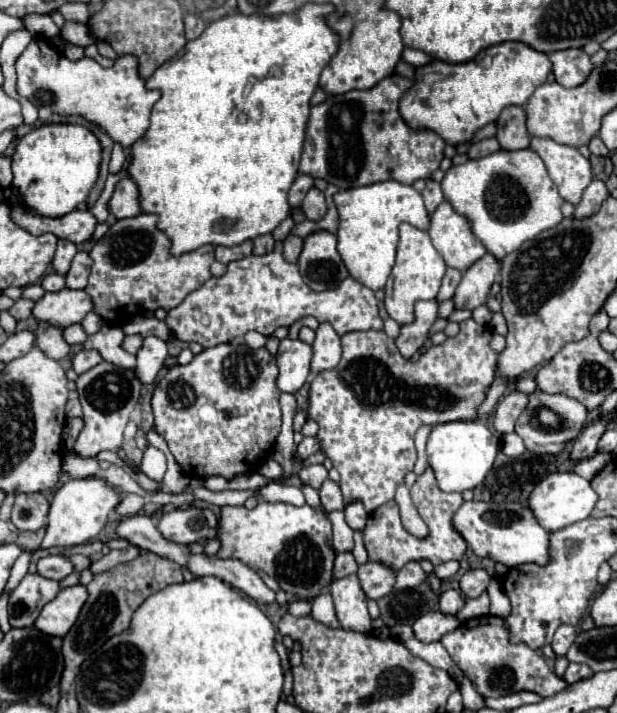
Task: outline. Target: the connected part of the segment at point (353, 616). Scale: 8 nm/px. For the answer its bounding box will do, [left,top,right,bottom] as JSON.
[330,575,372,633]

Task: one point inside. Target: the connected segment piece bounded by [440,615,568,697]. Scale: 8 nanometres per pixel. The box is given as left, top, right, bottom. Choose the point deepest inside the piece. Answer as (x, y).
(481, 647)

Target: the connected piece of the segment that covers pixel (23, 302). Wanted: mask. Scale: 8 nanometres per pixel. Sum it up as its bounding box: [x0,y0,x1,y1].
[8,299,34,319]

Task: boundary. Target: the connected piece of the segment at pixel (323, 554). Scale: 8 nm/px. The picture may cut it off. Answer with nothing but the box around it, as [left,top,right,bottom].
[218,501,336,601]

